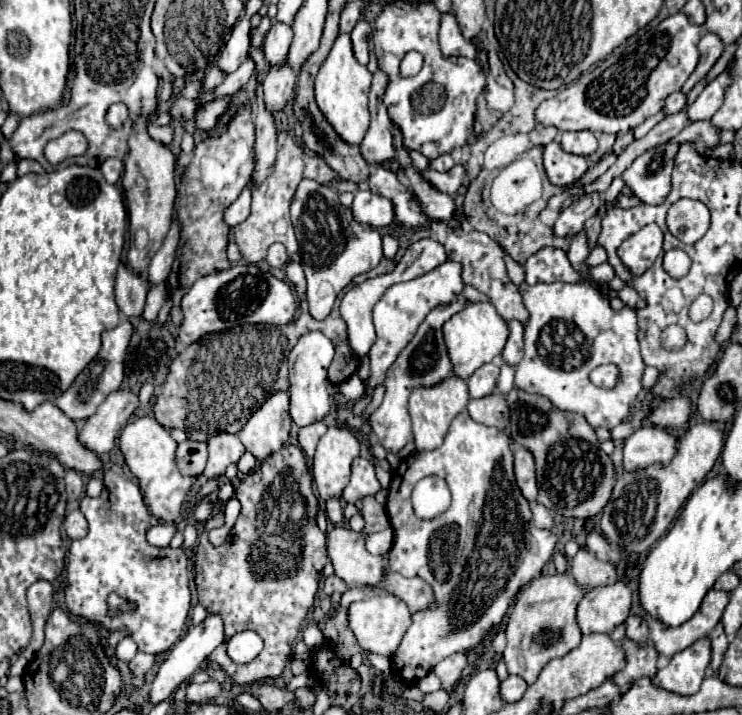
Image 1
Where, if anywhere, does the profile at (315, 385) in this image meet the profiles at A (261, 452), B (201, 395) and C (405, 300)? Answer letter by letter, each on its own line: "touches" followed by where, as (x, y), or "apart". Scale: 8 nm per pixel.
A: touches (288, 408)
B: touches (295, 344)
C: apart

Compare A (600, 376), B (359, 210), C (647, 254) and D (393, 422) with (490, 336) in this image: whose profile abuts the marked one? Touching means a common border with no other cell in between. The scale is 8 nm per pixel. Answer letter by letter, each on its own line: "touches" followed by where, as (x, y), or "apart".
A: apart
B: apart
C: apart
D: touches (444, 339)

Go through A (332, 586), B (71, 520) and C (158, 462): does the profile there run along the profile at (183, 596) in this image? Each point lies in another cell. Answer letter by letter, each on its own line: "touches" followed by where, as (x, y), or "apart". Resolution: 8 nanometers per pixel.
A: apart
B: touches (85, 520)
C: touches (147, 506)

